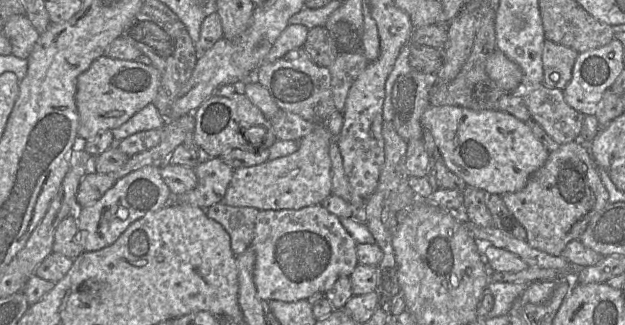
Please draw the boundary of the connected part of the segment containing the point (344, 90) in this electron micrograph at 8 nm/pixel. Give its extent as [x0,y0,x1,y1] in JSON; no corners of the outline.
[327,51,369,112]

